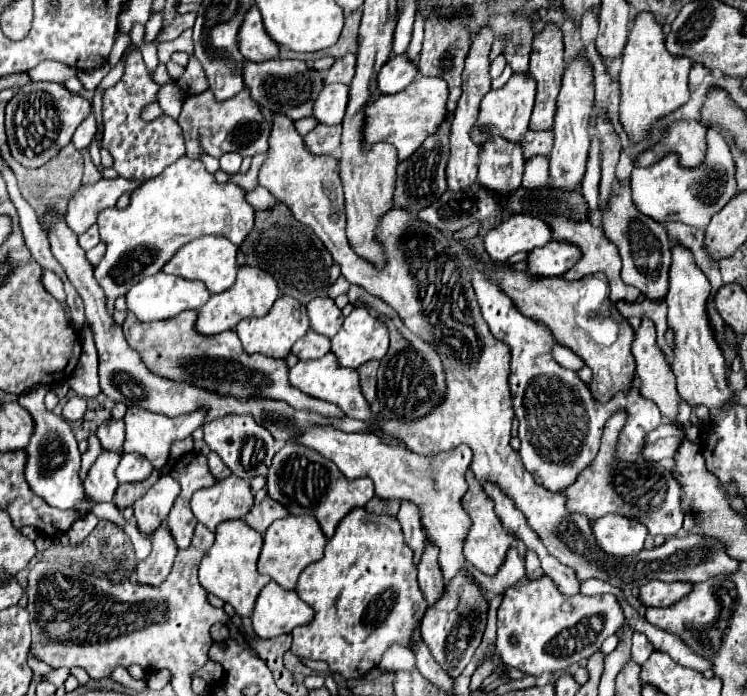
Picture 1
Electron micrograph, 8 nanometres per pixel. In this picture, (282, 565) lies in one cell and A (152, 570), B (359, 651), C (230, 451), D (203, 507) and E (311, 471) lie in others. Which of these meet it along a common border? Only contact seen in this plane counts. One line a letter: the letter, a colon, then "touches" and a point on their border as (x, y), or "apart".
A: apart
B: touches (310, 563)
C: apart
D: apart
E: touches (315, 519)

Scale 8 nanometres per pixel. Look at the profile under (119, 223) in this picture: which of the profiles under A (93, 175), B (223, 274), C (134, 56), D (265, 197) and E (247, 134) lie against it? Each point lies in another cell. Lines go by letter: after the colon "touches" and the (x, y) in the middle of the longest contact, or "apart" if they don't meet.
A: apart
B: touches (196, 239)
C: touches (163, 170)
D: touches (248, 201)
E: touches (191, 158)

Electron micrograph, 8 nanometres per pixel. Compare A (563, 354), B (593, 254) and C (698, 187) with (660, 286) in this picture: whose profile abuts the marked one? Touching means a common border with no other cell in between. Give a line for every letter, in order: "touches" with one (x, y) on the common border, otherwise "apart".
A: apart
B: touches (621, 261)
C: touches (638, 209)

